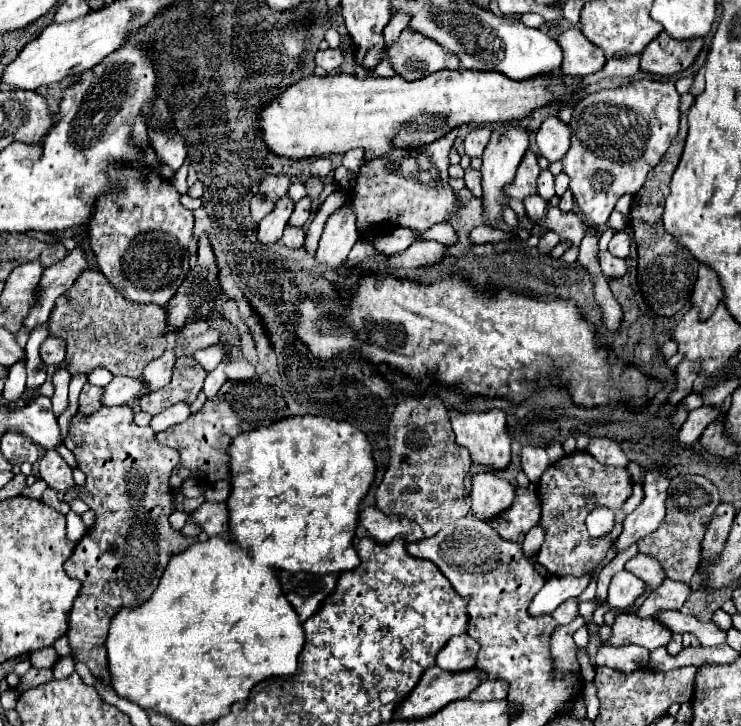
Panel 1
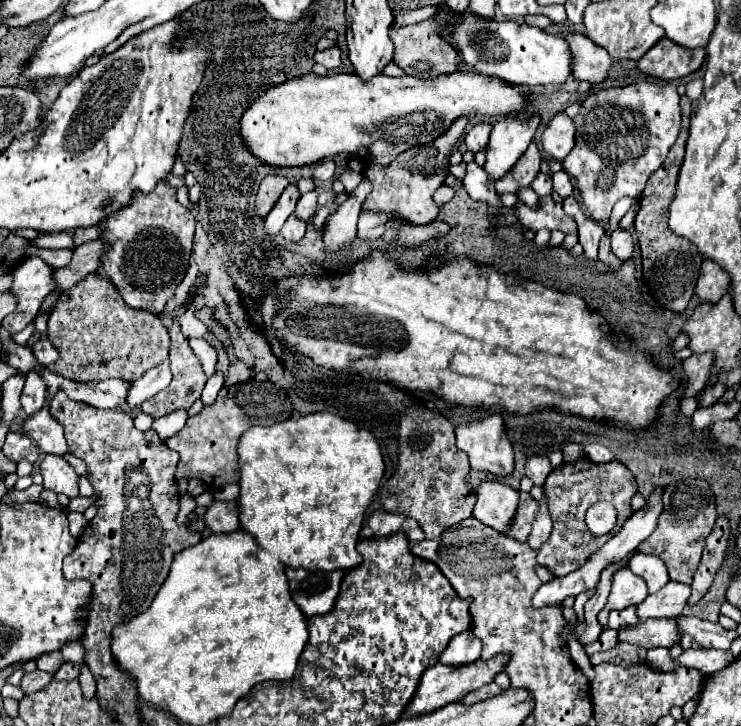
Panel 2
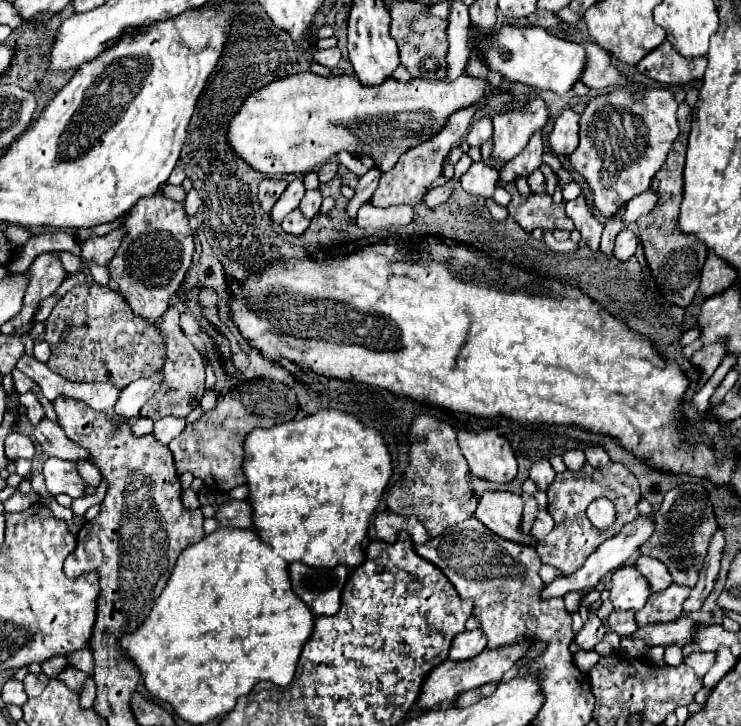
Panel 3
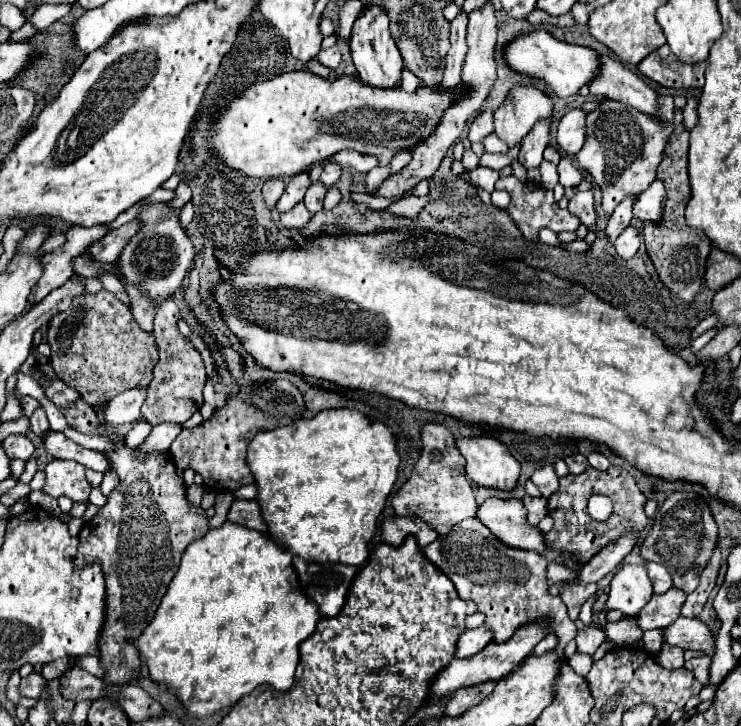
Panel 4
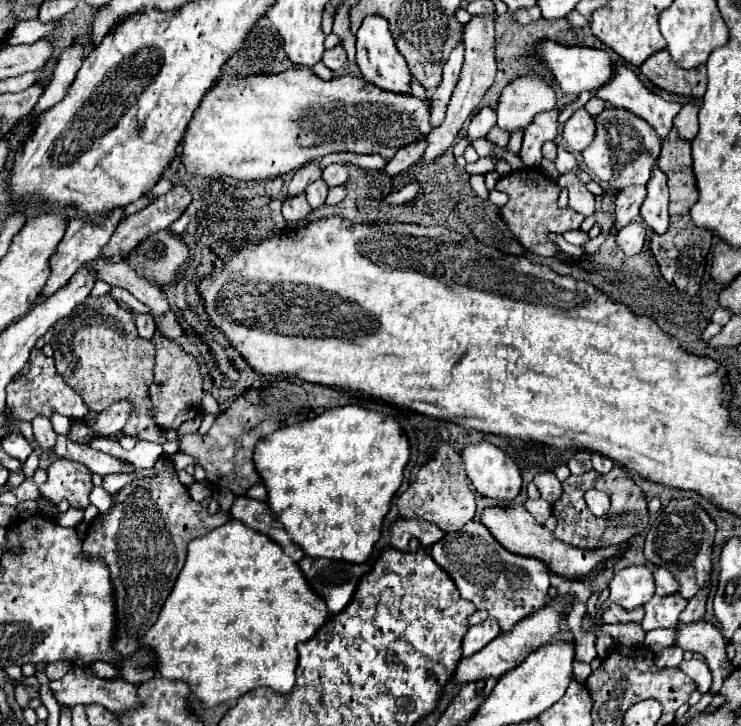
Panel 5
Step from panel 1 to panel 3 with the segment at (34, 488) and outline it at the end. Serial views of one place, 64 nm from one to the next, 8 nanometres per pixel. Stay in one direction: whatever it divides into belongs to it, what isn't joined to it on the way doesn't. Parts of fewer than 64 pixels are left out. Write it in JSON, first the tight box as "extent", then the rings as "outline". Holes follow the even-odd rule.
{"extent":[4,490,40,512],"outline":[[[30,490],[28,494],[14,492],[14,494],[4,502],[4,510],[5,512],[20,512],[20,510],[36,504],[38,500],[40,500],[40,496],[38,496],[38,492],[34,492],[34,490]]]}

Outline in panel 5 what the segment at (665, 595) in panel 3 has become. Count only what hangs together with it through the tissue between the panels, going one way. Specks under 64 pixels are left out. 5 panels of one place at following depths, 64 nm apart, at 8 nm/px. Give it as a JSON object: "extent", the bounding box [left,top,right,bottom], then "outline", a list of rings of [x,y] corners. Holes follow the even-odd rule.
{"extent":[642,594,688,630],"outline":[[[680,594],[676,596],[654,596],[648,604],[644,604],[644,620],[642,628],[654,630],[654,628],[674,628],[678,624],[678,616],[684,610],[688,600],[684,600]]]}

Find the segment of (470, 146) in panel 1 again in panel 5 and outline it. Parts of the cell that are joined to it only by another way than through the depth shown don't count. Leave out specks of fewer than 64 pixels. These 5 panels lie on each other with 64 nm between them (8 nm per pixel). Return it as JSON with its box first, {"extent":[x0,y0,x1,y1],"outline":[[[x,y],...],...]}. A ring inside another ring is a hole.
{"extent":[468,108,496,140],"outline":[[[482,108],[470,122],[468,126],[468,138],[470,140],[478,140],[478,138],[484,138],[492,126],[496,124],[496,112],[492,108]]]}

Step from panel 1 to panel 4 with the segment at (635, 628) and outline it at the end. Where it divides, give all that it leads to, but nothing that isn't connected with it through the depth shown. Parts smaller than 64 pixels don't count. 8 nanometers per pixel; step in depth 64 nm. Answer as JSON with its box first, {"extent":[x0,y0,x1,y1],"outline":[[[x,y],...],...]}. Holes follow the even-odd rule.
{"extent":[662,616,714,656],"outline":[[[680,616],[674,624],[668,628],[662,628],[662,642],[670,646],[690,648],[690,650],[702,650],[708,656],[714,654],[714,636],[712,630],[706,628],[706,624],[698,618],[684,618]]]}

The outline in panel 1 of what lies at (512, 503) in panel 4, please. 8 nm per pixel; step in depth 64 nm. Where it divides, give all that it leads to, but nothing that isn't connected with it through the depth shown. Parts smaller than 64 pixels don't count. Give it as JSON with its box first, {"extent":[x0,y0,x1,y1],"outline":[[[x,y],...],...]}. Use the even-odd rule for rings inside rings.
{"extent":[472,472,514,520],"outline":[[[492,472],[472,476],[472,512],[480,520],[488,520],[506,510],[514,500],[514,486]]]}

